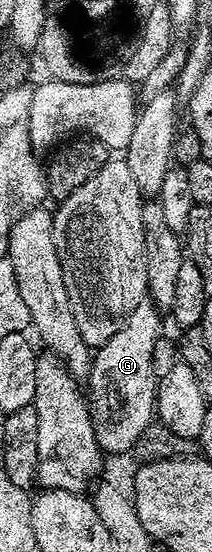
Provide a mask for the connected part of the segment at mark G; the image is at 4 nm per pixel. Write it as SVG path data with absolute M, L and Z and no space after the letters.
M145 301L137 305L137 309L133 309L123 322L123 327L94 352L91 360L91 372L85 380L85 395L89 400L95 440L100 451L108 456L130 452L137 437L145 433L156 414L157 374L153 365L153 345L161 336L159 318L161 312L154 303Z

